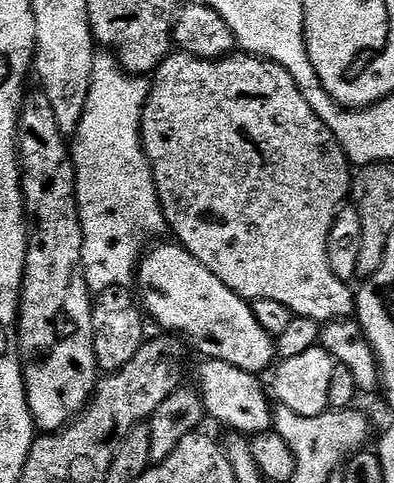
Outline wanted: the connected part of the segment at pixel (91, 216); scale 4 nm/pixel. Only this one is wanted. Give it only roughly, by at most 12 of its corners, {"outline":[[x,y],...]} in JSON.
{"outline":[[96,54],[73,136],[83,276],[131,287],[167,218],[148,80]]}

